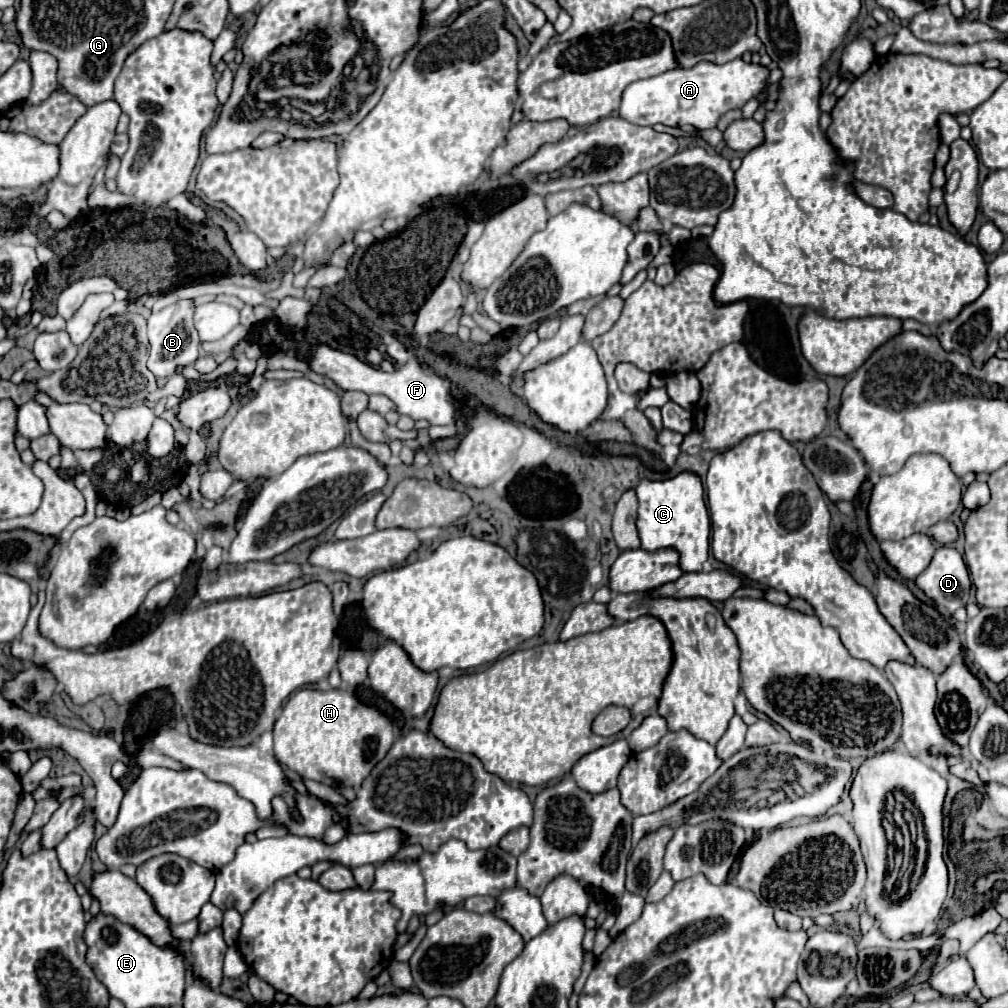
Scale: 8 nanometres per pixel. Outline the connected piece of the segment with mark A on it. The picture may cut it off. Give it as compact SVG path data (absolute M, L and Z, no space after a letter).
M743 58L725 64L699 62L693 68L673 68L665 74L637 80L625 88L621 98L621 118L637 126L683 126L691 124L697 130L715 128L719 118L735 108L743 108L751 98L765 102L769 96L769 68L763 64L745 62Z

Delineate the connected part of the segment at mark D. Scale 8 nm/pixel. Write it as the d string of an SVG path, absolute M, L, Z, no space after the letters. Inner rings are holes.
M953 546L937 548L929 568L917 576L915 584L933 598L937 606L955 612L969 600L971 580L961 554Z

